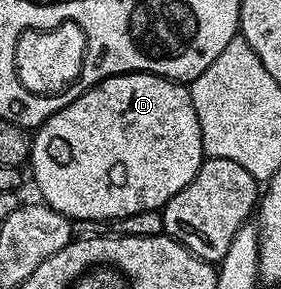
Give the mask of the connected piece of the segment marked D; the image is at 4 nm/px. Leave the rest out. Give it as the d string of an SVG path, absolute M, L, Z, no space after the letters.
M117 74L104 79L97 86L83 89L79 98L72 100L72 104L60 108L60 112L56 112L45 124L37 127L35 134L38 135L33 135L30 144L28 170L30 166L31 172L34 173L34 182L42 193L41 201L74 222L123 218L145 210L161 210L168 200L172 200L172 196L176 196L176 192L180 192L180 188L184 188L194 179L204 161L200 121L193 108L189 89L183 83L171 82L159 74Z

